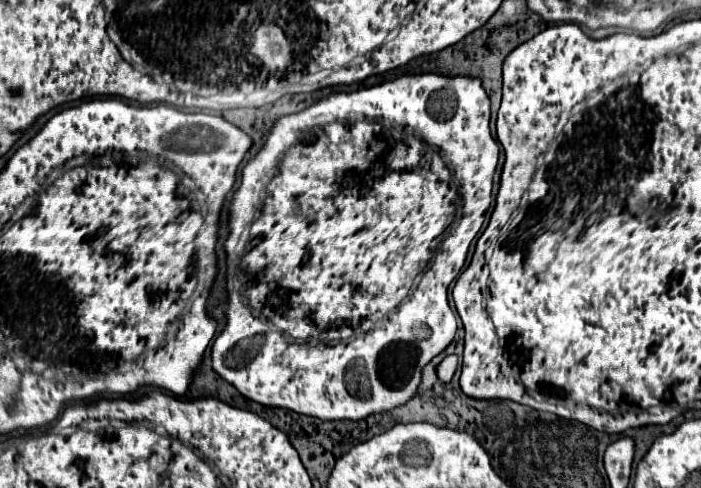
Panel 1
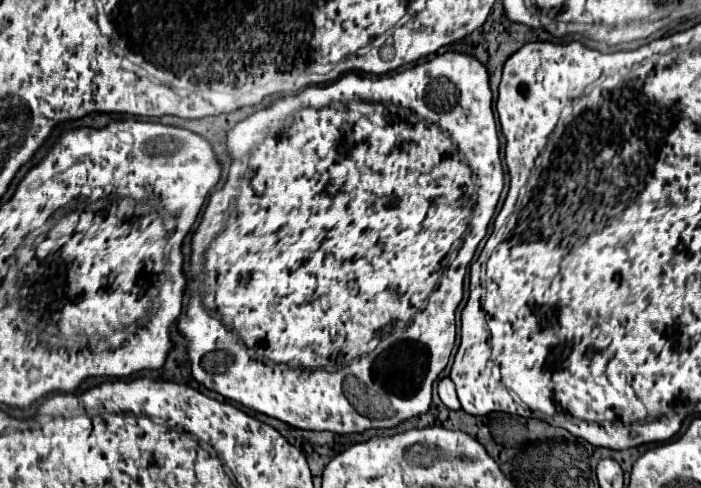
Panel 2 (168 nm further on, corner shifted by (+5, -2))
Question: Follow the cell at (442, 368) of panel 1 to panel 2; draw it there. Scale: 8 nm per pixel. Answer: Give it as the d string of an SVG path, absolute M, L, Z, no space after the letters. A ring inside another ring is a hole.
M445 377L445 379L439 381L439 397L441 397L441 401L445 403L447 409L451 409L451 411L459 411L461 409L461 403L457 399L455 387L453 387L453 383L451 383L449 377Z

